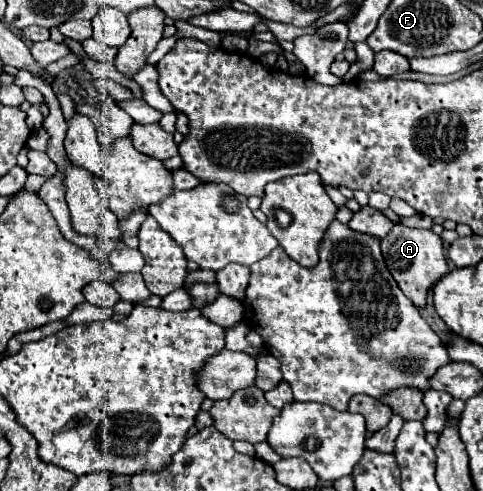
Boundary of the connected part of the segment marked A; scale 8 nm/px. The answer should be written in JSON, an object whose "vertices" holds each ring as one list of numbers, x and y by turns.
{"vertices":[[399,223,383,237,381,251,383,251,385,263,387,263,393,279,397,281,399,289,413,301,415,307,423,307,427,289,435,281,439,281,445,273,449,273,443,239,441,239,441,235,433,233,431,229,413,229,413,227]]}

